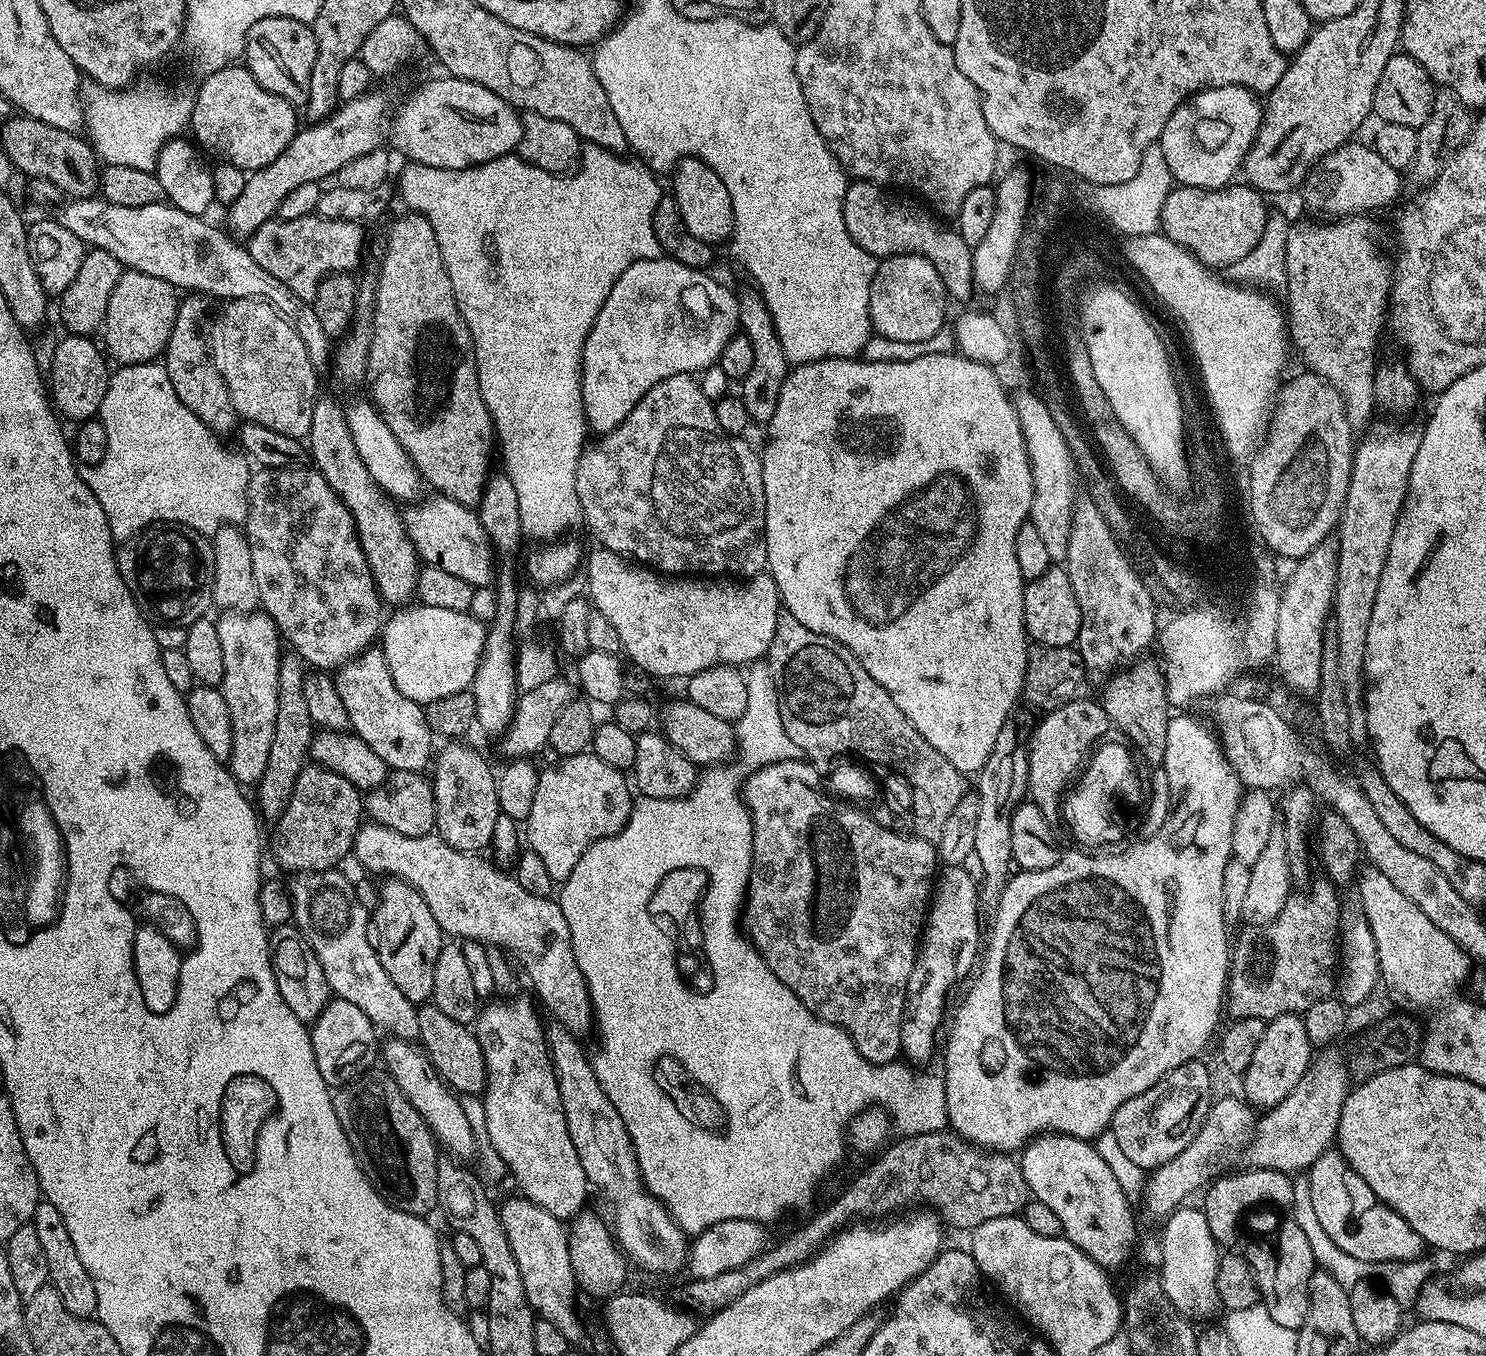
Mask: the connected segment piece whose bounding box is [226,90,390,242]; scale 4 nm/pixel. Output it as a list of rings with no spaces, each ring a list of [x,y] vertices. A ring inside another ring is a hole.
[[[369,90],[363,96],[341,103],[336,111],[331,112],[324,120],[309,123],[309,128],[301,127],[290,146],[286,146],[286,150],[282,150],[282,154],[278,154],[278,158],[274,158],[270,166],[262,166],[257,172],[251,173],[246,186],[242,186],[242,194],[238,194],[234,203],[227,205],[227,231],[237,240],[247,241],[249,236],[253,236],[265,222],[279,213],[282,198],[286,198],[290,190],[303,184],[320,184],[327,176],[328,179],[335,177],[336,172],[346,166],[346,162],[354,162],[354,158],[362,158],[362,154],[370,154],[370,150],[381,147],[385,143],[386,129],[390,124],[390,108],[388,112],[387,98],[376,91]]]

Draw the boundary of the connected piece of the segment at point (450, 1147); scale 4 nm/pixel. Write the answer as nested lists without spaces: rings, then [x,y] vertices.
[[[395,1038],[385,1039],[382,1044],[382,1064],[383,1067],[396,1080],[396,1085],[402,1090],[402,1094],[422,1114],[422,1118],[428,1123],[432,1130],[432,1135],[442,1145],[445,1153],[456,1158],[475,1157],[477,1155],[477,1145],[475,1132],[470,1128],[469,1119],[466,1118],[465,1111],[460,1105],[460,1096],[453,1089],[449,1088],[440,1075],[436,1073],[432,1063],[423,1051],[411,1040],[397,1040]]]

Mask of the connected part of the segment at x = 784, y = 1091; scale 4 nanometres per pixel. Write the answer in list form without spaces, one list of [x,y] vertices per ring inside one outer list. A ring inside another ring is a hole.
[[[756,662],[747,669],[746,679],[748,682],[748,697],[746,698],[746,710],[740,720],[735,721],[736,747],[740,764],[725,762],[715,766],[708,766],[699,773],[696,787],[691,794],[677,800],[666,798],[640,798],[633,803],[630,818],[625,822],[623,830],[613,836],[602,838],[582,854],[578,866],[574,866],[574,874],[570,874],[568,880],[563,881],[564,888],[558,892],[558,903],[562,914],[566,914],[566,922],[570,925],[570,938],[574,942],[574,958],[578,958],[578,970],[582,970],[582,978],[586,978],[588,996],[592,999],[592,1015],[594,1017],[595,1031],[600,1031],[600,1053],[591,1057],[592,1069],[602,1086],[606,1090],[606,1098],[614,1102],[614,1110],[622,1118],[626,1130],[632,1139],[632,1145],[636,1151],[636,1161],[640,1167],[640,1176],[644,1180],[644,1187],[652,1195],[657,1196],[664,1204],[664,1209],[676,1220],[676,1225],[683,1229],[686,1234],[699,1234],[706,1231],[710,1226],[727,1220],[754,1220],[757,1224],[771,1225],[771,1220],[779,1218],[783,1212],[791,1208],[800,1208],[816,1192],[816,1187],[828,1176],[828,1171],[839,1162],[846,1152],[846,1133],[848,1124],[861,1112],[867,1112],[873,1106],[879,1106],[890,1117],[895,1131],[900,1136],[913,1136],[914,1134],[930,1134],[931,1132],[945,1131],[948,1124],[948,1107],[946,1106],[946,1090],[944,1089],[943,1075],[928,1076],[924,1081],[915,1080],[912,1077],[913,1069],[904,1062],[890,1064],[871,1064],[854,1046],[854,1042],[848,1037],[848,1031],[839,1024],[831,1024],[822,1018],[818,1018],[811,1012],[802,1001],[796,997],[790,986],[783,984],[766,966],[766,962],[760,957],[760,952],[754,947],[752,941],[742,931],[742,909],[744,897],[748,894],[748,879],[752,869],[752,816],[748,807],[744,805],[742,789],[746,779],[746,773],[751,774],[758,768],[765,768],[768,764],[777,764],[783,760],[799,760],[802,753],[794,742],[790,742],[790,734],[786,734],[786,726],[782,726],[782,714],[780,713],[780,695],[774,682],[774,674],[768,669],[767,663]],[[686,864],[700,864],[706,868],[712,868],[716,872],[716,888],[720,890],[720,902],[716,902],[716,912],[722,912],[722,924],[720,928],[714,928],[710,932],[710,950],[716,954],[716,976],[718,976],[718,988],[708,998],[692,996],[684,986],[678,982],[674,962],[672,962],[672,948],[670,944],[662,944],[660,932],[652,926],[652,922],[646,918],[646,906],[648,896],[656,894],[660,882],[664,876],[672,874],[672,868],[686,866]]]

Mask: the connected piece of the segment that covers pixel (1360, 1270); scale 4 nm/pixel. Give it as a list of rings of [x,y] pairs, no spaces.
[[[1298,1176],[1293,1179],[1294,1184],[1294,1202],[1290,1209],[1291,1219],[1298,1223],[1298,1226],[1305,1231],[1306,1238],[1309,1239],[1310,1248],[1314,1253],[1317,1267],[1337,1278],[1343,1288],[1351,1289],[1356,1284],[1365,1283],[1375,1278],[1384,1288],[1389,1296],[1398,1302],[1402,1310],[1410,1310],[1415,1307],[1418,1291],[1422,1290],[1422,1286],[1426,1281],[1433,1277],[1432,1264],[1428,1260],[1429,1257],[1423,1256],[1414,1260],[1403,1260],[1402,1262],[1365,1262],[1360,1258],[1352,1258],[1336,1247],[1331,1241],[1330,1236],[1323,1229],[1317,1215],[1315,1215],[1314,1204],[1310,1197],[1310,1186],[1307,1177]]]

